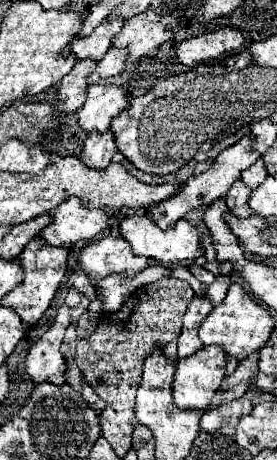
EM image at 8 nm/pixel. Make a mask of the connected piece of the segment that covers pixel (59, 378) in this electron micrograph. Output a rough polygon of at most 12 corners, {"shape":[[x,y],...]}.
{"shape":[[61,305],[55,323],[29,349],[25,367],[33,383],[65,383],[59,351],[71,323]]}

